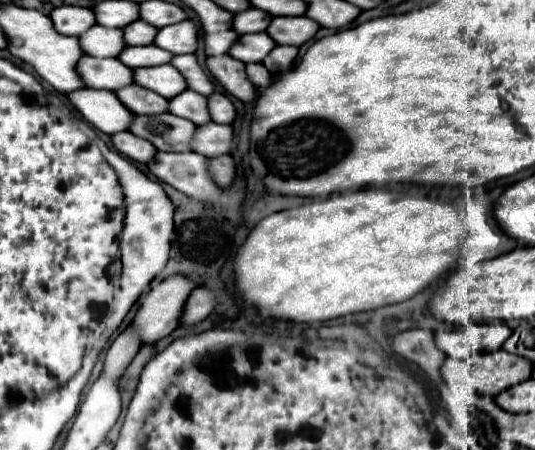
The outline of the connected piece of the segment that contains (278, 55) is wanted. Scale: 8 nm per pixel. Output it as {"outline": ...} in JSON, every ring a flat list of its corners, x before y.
{"outline":[[277,45,277,47,263,59,263,65,265,65,271,73,279,75,279,73,289,71,289,67,291,67,293,61,295,61,295,57,297,57,297,47]]}

